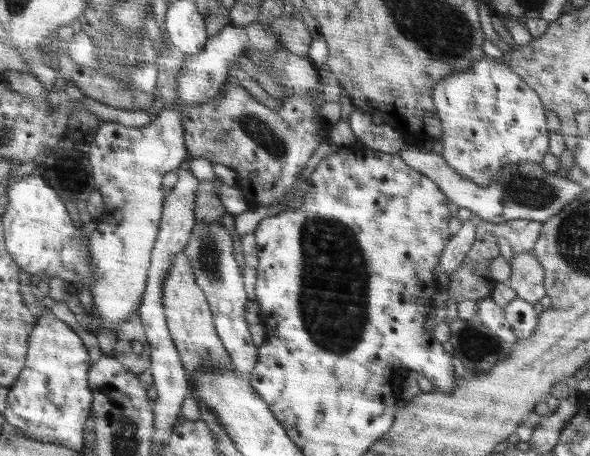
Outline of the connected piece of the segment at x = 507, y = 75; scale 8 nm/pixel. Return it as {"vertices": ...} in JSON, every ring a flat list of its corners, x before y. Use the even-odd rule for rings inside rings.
{"vertices":[[485,58,468,71,444,77,434,87,434,104,442,119,444,133,438,143,441,156,452,169,475,181,476,185,487,187,493,177,499,175,499,171,509,163,541,163,544,151,548,151,546,109,539,94,499,59]]}

